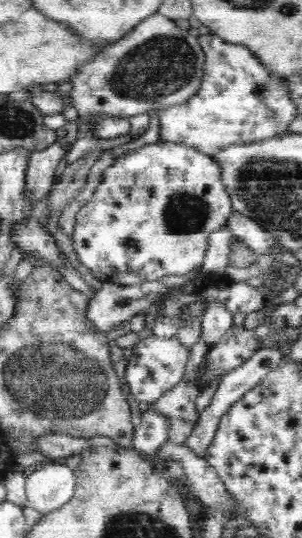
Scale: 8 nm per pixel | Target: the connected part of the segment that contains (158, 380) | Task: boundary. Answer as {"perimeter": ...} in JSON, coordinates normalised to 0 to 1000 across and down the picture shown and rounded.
{"perimeter":[[[586,625],[533,628],[483,626],[444,641],[437,660],[414,684],[414,706],[437,734],[457,747],[503,749],[540,730],[563,727],[586,712],[609,704],[619,682],[626,649],[596,636]]]}

